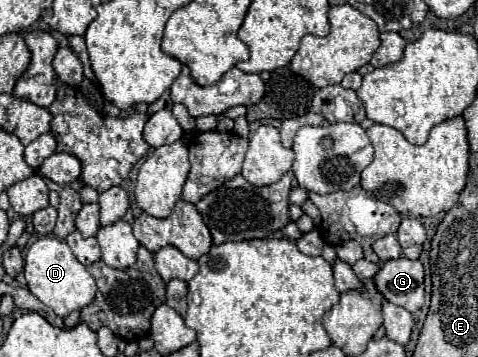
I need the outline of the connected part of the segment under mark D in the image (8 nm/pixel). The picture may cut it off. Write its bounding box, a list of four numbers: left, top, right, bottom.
[25,235,97,317]

